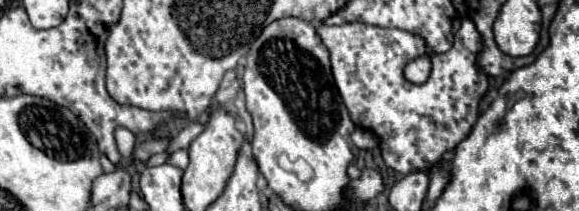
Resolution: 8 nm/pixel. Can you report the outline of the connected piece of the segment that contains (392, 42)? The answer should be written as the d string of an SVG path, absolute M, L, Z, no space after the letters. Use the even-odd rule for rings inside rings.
M470 18L462 20L462 26L456 34L456 40L452 48L444 54L434 54L428 50L424 38L414 36L406 30L398 28L380 28L380 26L370 26L362 22L350 22L350 24L340 24L340 26L328 26L320 24L316 28L322 44L330 52L330 62L332 62L332 76L336 82L336 88L350 112L352 122L358 128L372 130L380 138L380 148L382 148L382 158L388 168L400 172L400 174L412 174L412 172L426 172L430 170L444 152L454 150L462 138L470 132L478 118L478 104L488 88L488 78L478 70L476 58L478 52L482 50L482 38ZM430 54L432 56L432 74L426 84L418 86L412 84L404 78L402 68L422 56Z

